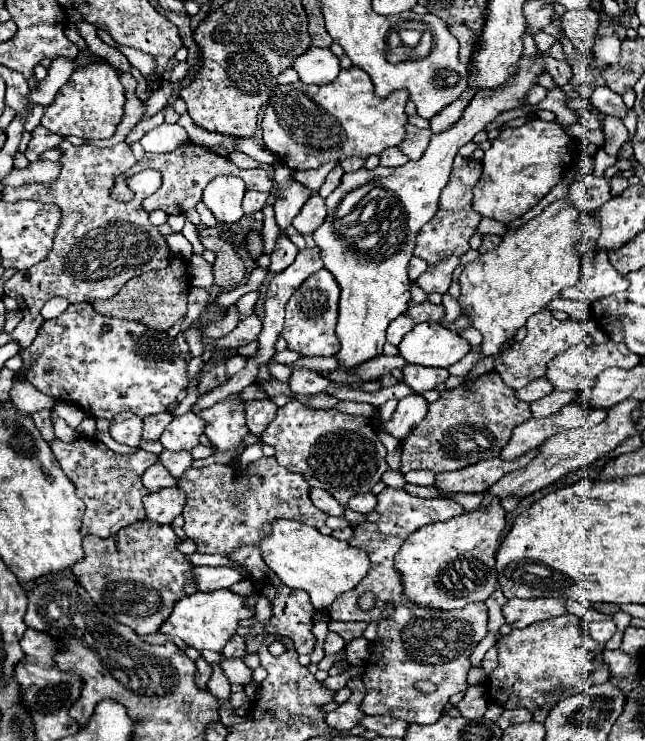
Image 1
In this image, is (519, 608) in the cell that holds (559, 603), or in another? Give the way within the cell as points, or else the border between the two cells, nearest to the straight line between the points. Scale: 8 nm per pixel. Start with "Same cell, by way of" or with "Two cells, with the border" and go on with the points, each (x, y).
Same cell, by way of (539, 607)

